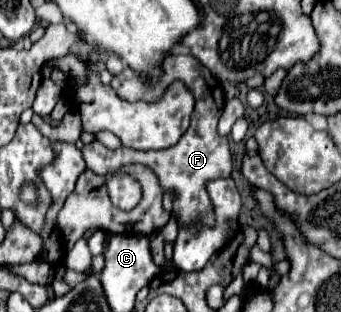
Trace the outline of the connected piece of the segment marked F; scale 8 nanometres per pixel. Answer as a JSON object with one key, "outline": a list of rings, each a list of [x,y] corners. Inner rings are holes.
{"outline":[[[169,55],[163,63],[163,79],[157,87],[147,89],[141,87],[141,81],[137,79],[137,75],[131,69],[125,69],[119,77],[115,77],[111,81],[111,87],[115,89],[115,93],[129,101],[157,101],[163,97],[167,85],[181,81],[187,85],[187,89],[191,89],[193,97],[195,97],[195,111],[191,115],[191,125],[187,129],[187,133],[181,137],[181,141],[169,149],[161,149],[157,151],[137,151],[133,149],[107,149],[101,143],[89,143],[83,147],[83,159],[87,163],[87,167],[99,175],[107,175],[107,189],[109,196],[115,207],[123,209],[123,211],[131,211],[133,207],[137,207],[142,199],[142,188],[139,182],[127,175],[113,175],[121,163],[143,163],[149,165],[161,179],[161,185],[165,191],[177,191],[177,199],[173,203],[172,212],[175,213],[179,227],[183,227],[183,223],[191,223],[191,219],[195,219],[195,215],[203,217],[205,223],[211,223],[211,205],[209,205],[209,195],[205,191],[205,183],[217,177],[231,177],[231,151],[229,151],[229,141],[227,137],[221,137],[217,133],[217,121],[221,117],[223,111],[223,91],[221,91],[221,83],[219,79],[215,79],[211,75],[211,71],[207,71],[207,67],[203,67],[193,55]]]}

